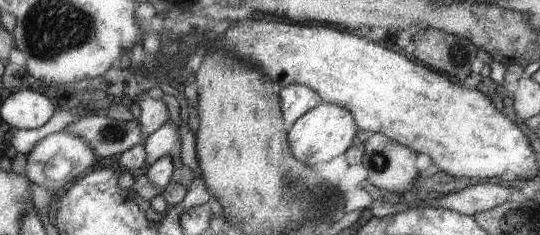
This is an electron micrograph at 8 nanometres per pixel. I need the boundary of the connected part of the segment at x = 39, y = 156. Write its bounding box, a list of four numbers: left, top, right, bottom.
[25,131,96,192]

